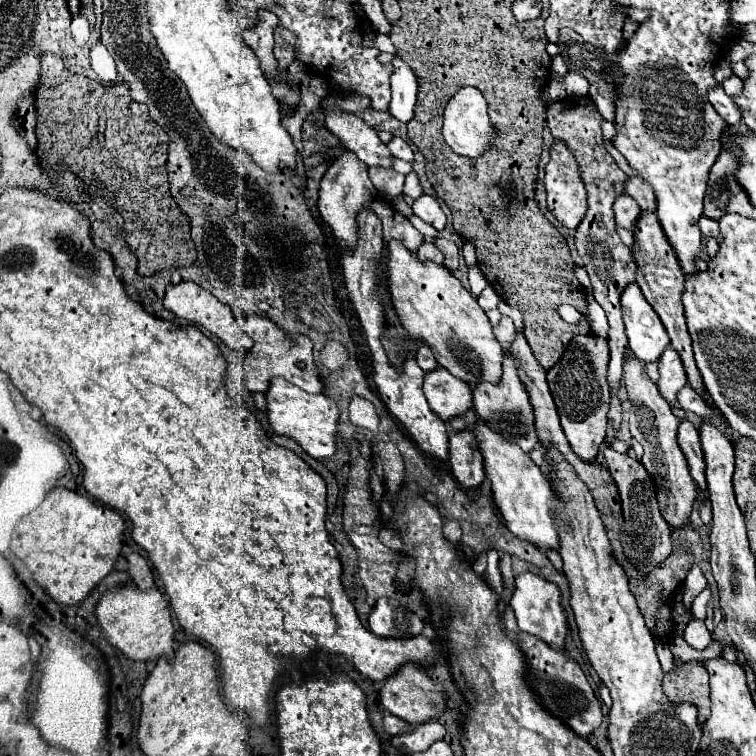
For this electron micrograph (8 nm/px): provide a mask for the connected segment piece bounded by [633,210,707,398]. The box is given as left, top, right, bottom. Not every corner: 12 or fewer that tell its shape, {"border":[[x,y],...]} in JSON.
{"border":[[655,212],[633,228],[637,278],[687,384],[705,398],[683,318],[685,274]]}

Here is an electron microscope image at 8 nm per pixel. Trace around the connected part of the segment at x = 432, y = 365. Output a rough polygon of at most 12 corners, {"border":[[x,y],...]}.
{"border":[[429,346],[417,348],[417,364],[425,372],[437,368]]}

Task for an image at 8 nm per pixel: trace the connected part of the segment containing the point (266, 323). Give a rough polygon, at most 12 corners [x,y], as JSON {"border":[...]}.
{"border":[[249,314],[243,330],[243,386],[265,392],[285,378],[323,390],[307,336],[283,334],[267,316]]}

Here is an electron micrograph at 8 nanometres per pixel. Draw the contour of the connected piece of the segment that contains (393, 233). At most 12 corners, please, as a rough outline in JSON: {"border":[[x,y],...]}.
{"border":[[373,202],[383,242],[397,238],[411,252],[423,234],[393,206]]}

